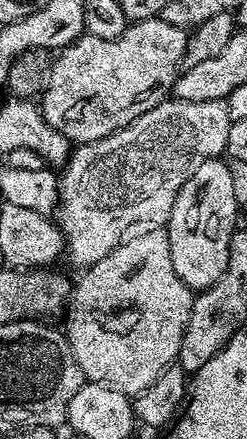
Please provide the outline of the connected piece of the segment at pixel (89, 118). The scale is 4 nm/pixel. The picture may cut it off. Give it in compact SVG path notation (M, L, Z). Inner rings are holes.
M161 18L131 23L115 40L89 34L79 36L69 48L61 49L59 56L62 57L59 60L57 57L53 61L40 93L42 118L48 122L48 126L52 126L52 130L64 134L64 138L68 138L74 146L91 144L116 134L173 93L178 73L183 67L187 39L187 29L177 28Z

